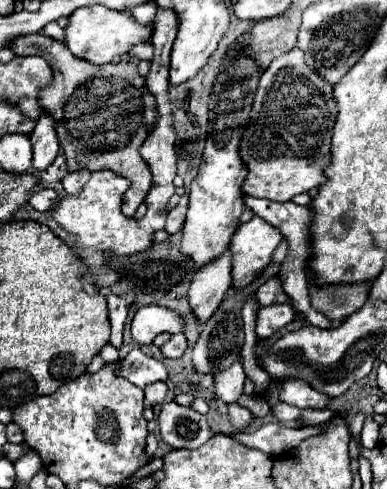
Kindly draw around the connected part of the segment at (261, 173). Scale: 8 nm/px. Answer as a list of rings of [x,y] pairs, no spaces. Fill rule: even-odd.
[[[293,48],[291,52],[275,58],[261,76],[251,118],[241,140],[241,156],[249,168],[243,192],[249,196],[289,202],[295,194],[319,188],[327,180],[325,168],[331,164],[331,138],[337,120],[337,102],[333,96],[333,86],[315,70],[311,70],[305,64],[303,56],[305,54],[301,52],[301,48]]]

